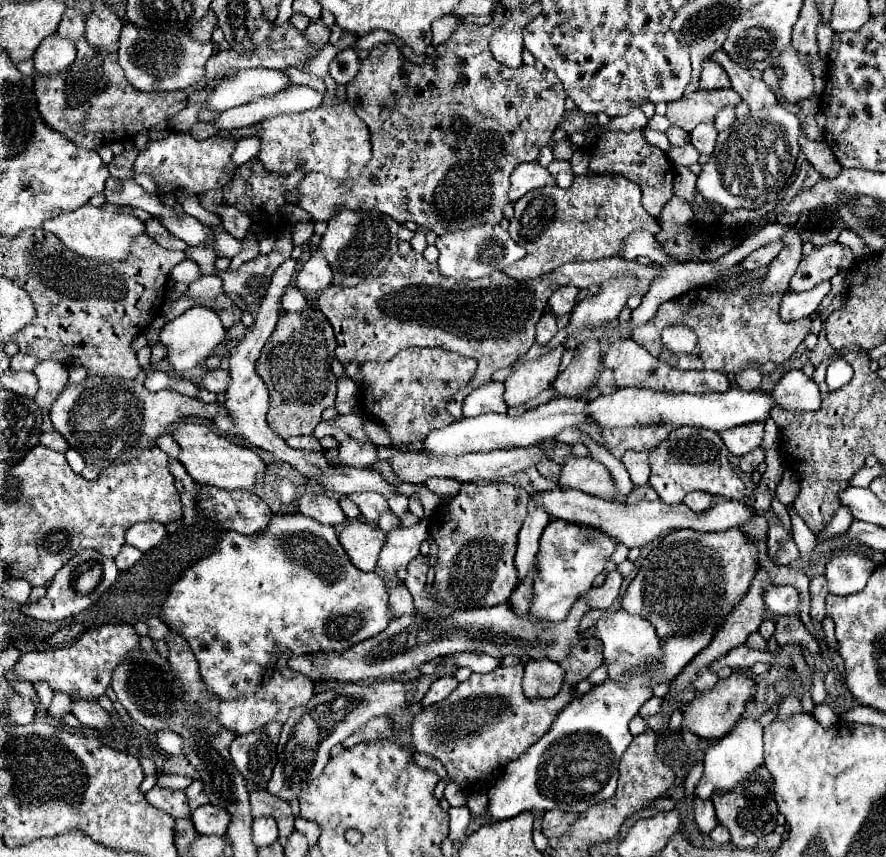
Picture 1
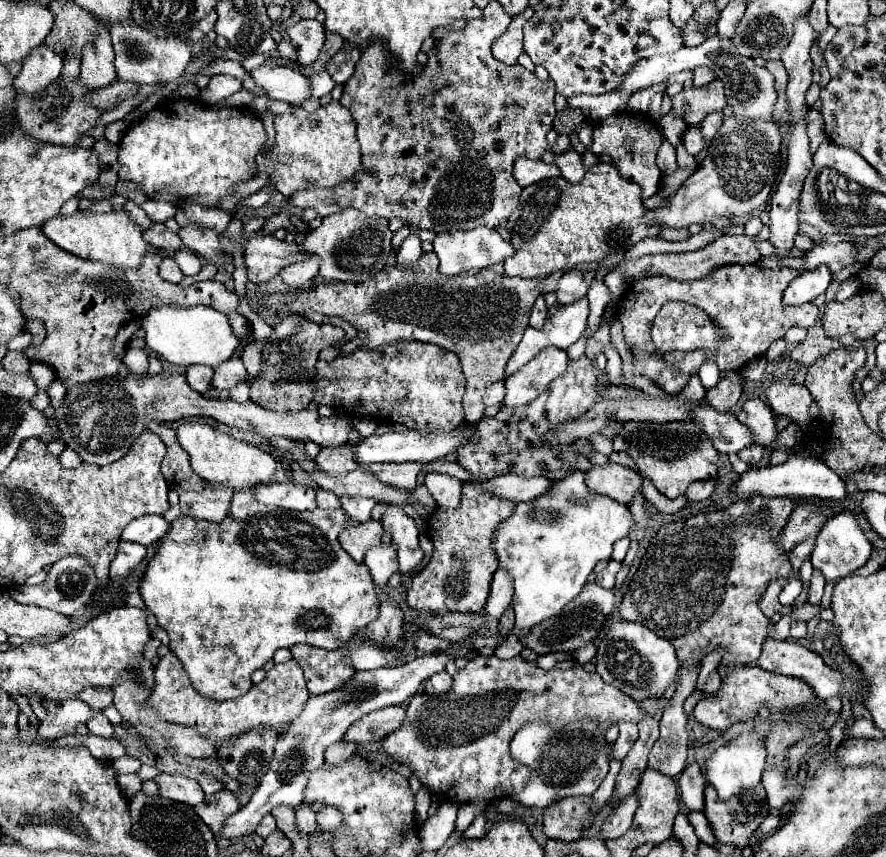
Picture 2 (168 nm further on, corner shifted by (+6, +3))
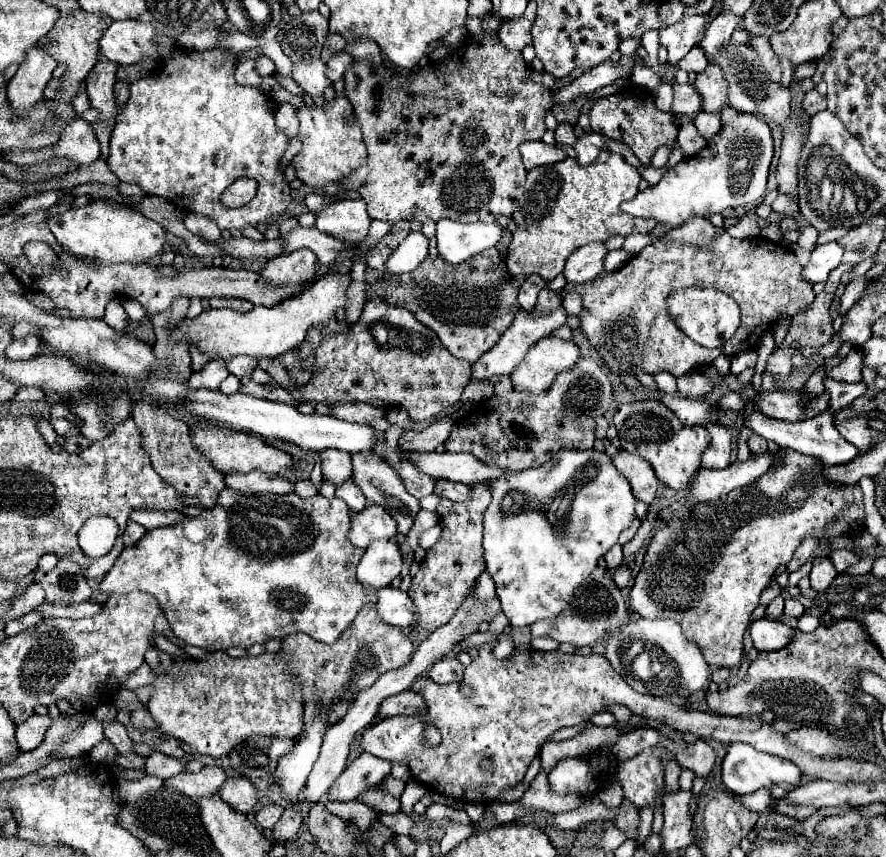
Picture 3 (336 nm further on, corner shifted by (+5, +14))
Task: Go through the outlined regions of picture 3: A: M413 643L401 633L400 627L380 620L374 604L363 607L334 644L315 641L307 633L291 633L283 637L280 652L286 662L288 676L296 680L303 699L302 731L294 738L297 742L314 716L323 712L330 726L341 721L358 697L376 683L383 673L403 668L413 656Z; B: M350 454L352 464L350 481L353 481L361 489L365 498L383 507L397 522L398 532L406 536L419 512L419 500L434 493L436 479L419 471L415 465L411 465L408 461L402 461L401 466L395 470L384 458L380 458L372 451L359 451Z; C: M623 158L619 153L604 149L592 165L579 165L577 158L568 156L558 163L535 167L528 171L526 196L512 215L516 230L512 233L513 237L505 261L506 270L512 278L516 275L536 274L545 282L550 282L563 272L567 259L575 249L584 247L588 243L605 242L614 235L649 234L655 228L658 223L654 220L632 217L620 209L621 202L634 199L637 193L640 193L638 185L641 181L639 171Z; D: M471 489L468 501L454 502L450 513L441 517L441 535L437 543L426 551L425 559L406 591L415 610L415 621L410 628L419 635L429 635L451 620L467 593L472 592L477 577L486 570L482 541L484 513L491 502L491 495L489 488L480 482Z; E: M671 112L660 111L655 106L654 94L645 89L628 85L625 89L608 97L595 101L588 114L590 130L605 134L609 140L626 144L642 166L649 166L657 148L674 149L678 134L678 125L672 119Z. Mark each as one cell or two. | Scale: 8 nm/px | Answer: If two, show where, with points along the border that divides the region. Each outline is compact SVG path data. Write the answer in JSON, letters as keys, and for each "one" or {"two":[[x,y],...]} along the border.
{"A":"one","B":{"two":[[396,470],[405,488],[418,500]]},"C":"one","D":"one","E":"one"}

